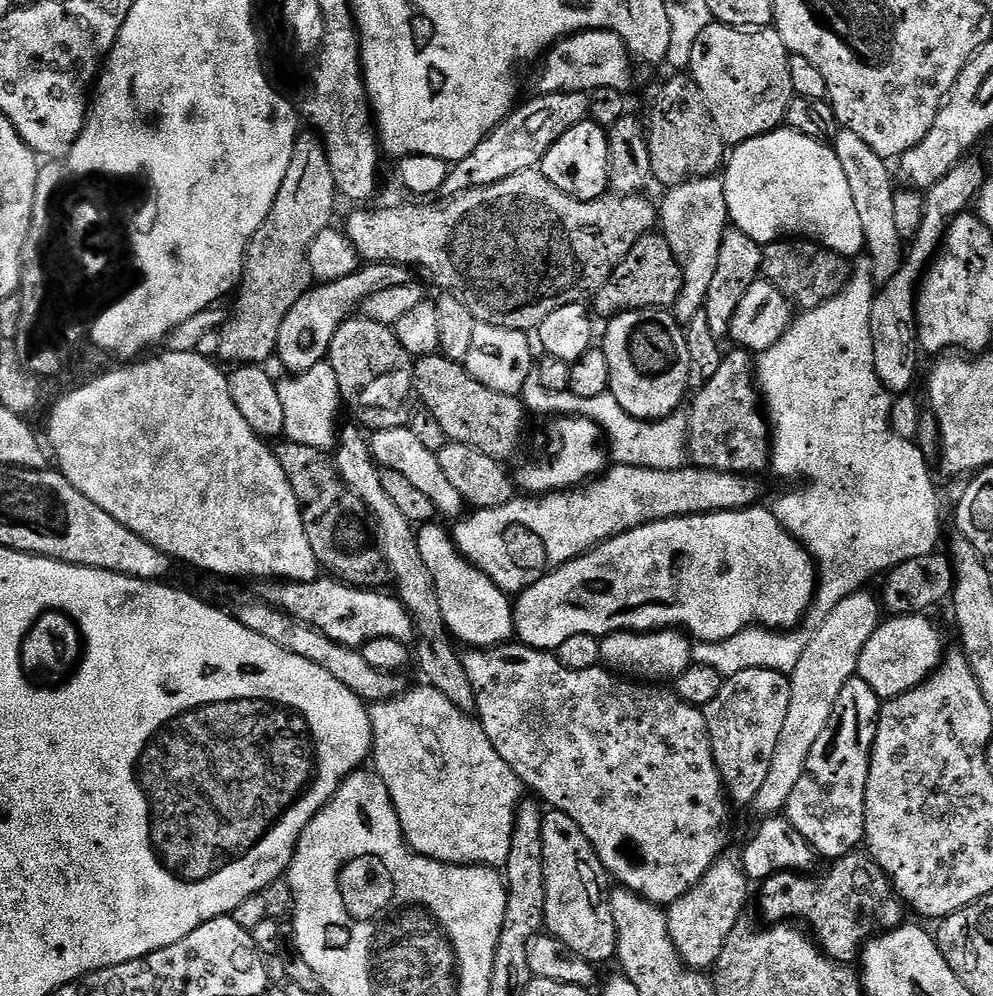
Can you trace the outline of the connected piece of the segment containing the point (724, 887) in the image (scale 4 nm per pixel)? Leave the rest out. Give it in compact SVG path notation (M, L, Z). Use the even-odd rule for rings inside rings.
M721 858L710 866L710 870L689 890L685 896L667 905L668 936L679 953L680 959L693 971L711 969L721 956L726 938L740 923L744 903L748 900L750 881L744 869L729 858Z

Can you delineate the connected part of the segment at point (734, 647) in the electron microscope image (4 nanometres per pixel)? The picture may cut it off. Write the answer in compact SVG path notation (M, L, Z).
M759 626L744 628L738 634L721 640L719 644L697 643L694 648L694 660L697 664L705 664L720 672L727 678L742 670L774 670L791 674L794 666L798 666L798 658L802 658L802 650L810 642L812 632L806 630L769 630Z

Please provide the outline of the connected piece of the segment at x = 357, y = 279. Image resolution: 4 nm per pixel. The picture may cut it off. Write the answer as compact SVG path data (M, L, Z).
M368 262L354 274L346 274L346 278L338 278L329 284L317 283L309 287L308 291L302 294L302 298L298 298L294 306L290 306L290 314L286 314L282 322L282 330L278 330L276 356L284 363L285 373L305 372L325 363L330 342L334 342L334 334L338 334L338 326L342 326L366 299L370 299L379 291L411 285L414 280L412 276L414 276L413 269L405 264Z

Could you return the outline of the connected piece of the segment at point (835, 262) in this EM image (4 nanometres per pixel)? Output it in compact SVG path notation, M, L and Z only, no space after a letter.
M800 238L792 242L777 242L764 248L763 279L771 280L783 296L797 309L807 310L822 306L830 298L834 298L847 286L850 275L850 264L843 256L828 248L821 248L815 242Z

